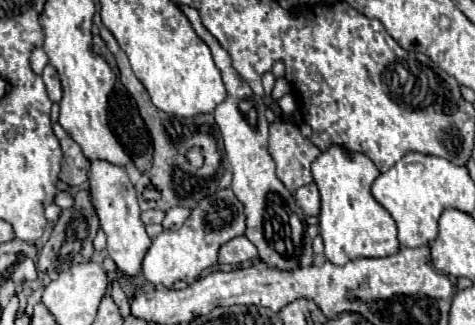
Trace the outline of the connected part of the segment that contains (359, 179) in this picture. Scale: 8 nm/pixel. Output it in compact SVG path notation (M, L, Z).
M331 144L311 164L311 172L321 194L319 234L329 262L343 266L355 258L383 258L399 252L395 220L371 194L371 184L379 176L379 170L369 156Z

